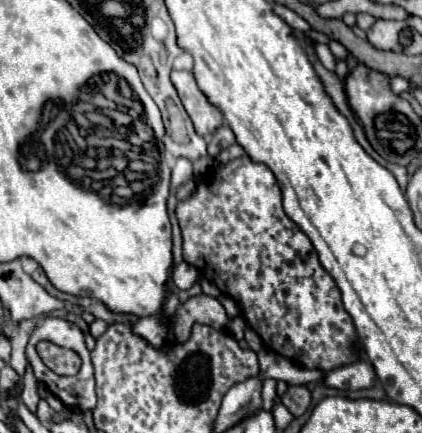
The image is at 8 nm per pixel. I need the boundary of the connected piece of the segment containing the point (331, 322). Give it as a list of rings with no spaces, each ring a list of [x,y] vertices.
[[[248,156],[216,166],[210,174],[212,182],[198,182],[196,192],[176,204],[176,218],[184,242],[184,260],[196,266],[204,278],[232,296],[248,326],[262,338],[264,346],[282,354],[304,368],[334,370],[354,362],[358,356],[352,350],[356,342],[356,328],[344,306],[340,304],[340,290],[328,272],[324,272],[316,250],[308,236],[296,228],[284,208],[280,186],[266,164],[252,162]]]

